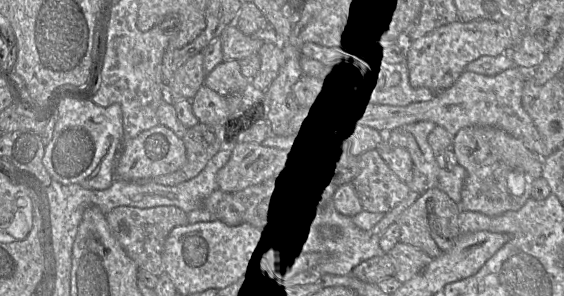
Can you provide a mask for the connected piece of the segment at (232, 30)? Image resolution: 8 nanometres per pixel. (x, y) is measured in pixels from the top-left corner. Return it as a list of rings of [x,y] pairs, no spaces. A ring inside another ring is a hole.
[[[229,24],[220,35],[223,61],[239,61],[258,54],[263,41],[253,36],[244,35],[236,25]]]

